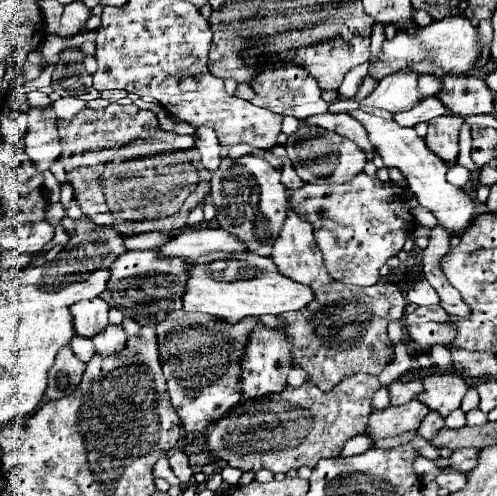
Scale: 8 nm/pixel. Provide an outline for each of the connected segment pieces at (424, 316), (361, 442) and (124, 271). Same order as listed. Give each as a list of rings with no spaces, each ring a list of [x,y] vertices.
[[[439,304],[419,306],[415,312],[411,312],[407,316],[407,332],[421,348],[431,348],[435,344],[449,346],[457,334],[457,330],[447,322],[447,314]]]
[[[359,434],[359,436],[351,438],[351,440],[345,444],[345,448],[343,448],[341,456],[353,456],[353,454],[361,454],[361,452],[369,450],[373,444],[375,444],[375,440],[373,440],[373,438],[369,438],[369,434]]]
[[[157,250],[145,252],[123,252],[115,258],[111,266],[111,276],[107,288],[101,292],[101,298],[111,306],[123,312],[125,318],[131,318],[139,324],[159,322],[177,308],[181,308],[181,296],[187,284],[187,262],[183,258],[169,258],[157,254]]]

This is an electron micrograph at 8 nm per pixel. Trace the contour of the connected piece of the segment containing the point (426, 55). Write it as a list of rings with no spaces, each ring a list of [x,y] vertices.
[[[463,16],[443,18],[439,22],[431,22],[429,26],[421,28],[417,38],[409,38],[409,34],[397,32],[393,40],[385,40],[381,46],[381,56],[369,62],[369,76],[381,80],[389,74],[399,70],[415,70],[419,74],[443,76],[449,72],[467,74],[473,70],[479,54],[479,32],[477,28]]]

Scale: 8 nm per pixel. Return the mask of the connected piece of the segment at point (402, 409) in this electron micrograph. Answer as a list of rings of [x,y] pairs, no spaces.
[[[411,400],[401,406],[389,406],[387,410],[377,410],[369,416],[369,434],[373,438],[401,436],[405,432],[415,432],[423,422],[429,408],[419,400]]]

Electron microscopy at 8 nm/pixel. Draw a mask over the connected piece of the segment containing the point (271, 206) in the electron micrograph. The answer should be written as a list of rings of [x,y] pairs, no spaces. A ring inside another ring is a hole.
[[[247,154],[235,162],[223,160],[221,170],[213,174],[211,180],[211,200],[217,208],[217,224],[237,240],[245,242],[249,252],[259,256],[271,256],[273,242],[285,222],[287,190],[279,178],[279,170],[273,170],[263,158]]]

